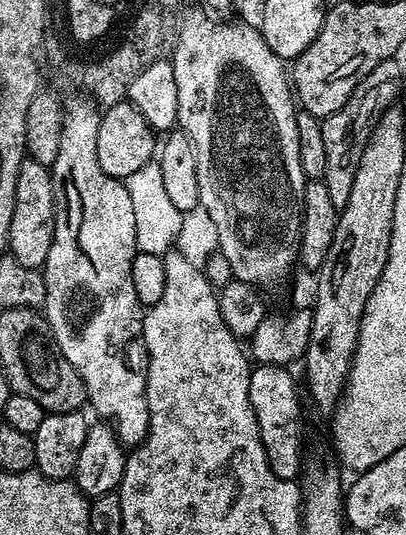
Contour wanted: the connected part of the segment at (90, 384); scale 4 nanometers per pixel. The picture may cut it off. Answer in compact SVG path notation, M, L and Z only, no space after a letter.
M93 101L66 102L62 115L60 146L56 160L49 167L54 185L54 235L48 260L41 267L46 285L46 322L54 334L54 343L76 368L86 389L89 405L94 405L99 419L114 427L123 447L139 446L150 432L150 413L146 399L146 345L142 335L144 307L132 285L132 260L139 253L136 244L136 220L132 200L121 178L108 176L96 160L96 132L100 128L100 110Z

